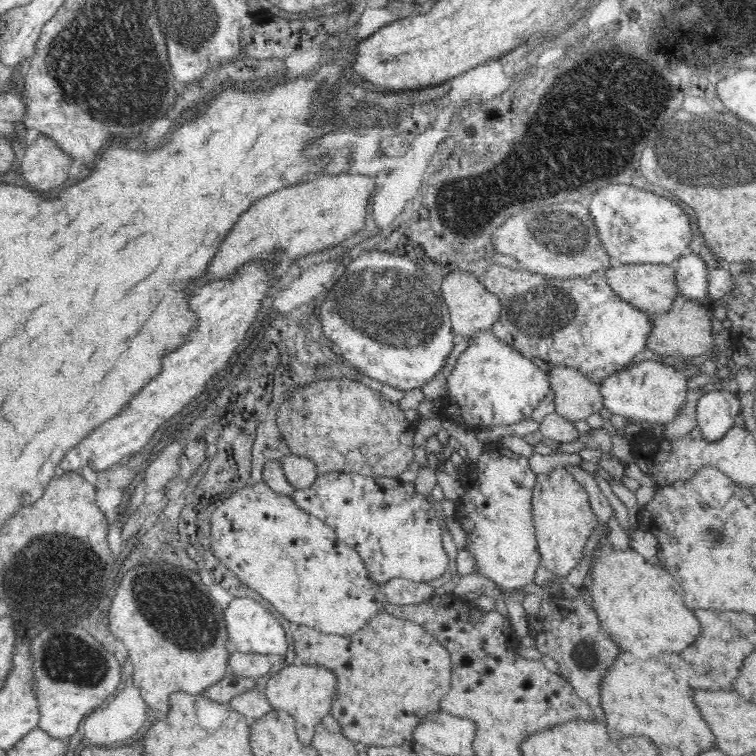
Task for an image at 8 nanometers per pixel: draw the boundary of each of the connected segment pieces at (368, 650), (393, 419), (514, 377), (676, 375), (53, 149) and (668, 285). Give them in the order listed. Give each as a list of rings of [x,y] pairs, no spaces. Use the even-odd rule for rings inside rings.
[[[380,611],[370,618],[361,630],[347,637],[330,635],[318,629],[299,625],[293,629],[296,656],[306,665],[322,665],[332,669],[337,686],[332,699],[330,713],[341,726],[341,734],[356,742],[360,748],[374,746],[402,746],[412,744],[412,732],[424,716],[438,712],[440,700],[450,692],[450,651],[426,632],[422,625],[404,620],[396,613]]]
[[[334,376],[320,380],[310,388],[294,390],[292,400],[288,396],[280,406],[277,427],[292,455],[308,458],[314,462],[319,473],[342,472],[398,477],[414,461],[414,423],[405,417],[404,411],[396,403],[386,400],[376,387],[349,378]]]
[[[489,332],[467,339],[469,346],[456,361],[447,378],[448,392],[440,399],[443,419],[477,430],[481,426],[508,426],[530,417],[551,390],[549,374]]]
[[[643,360],[632,368],[618,371],[600,382],[599,390],[604,399],[607,414],[619,414],[627,419],[647,420],[650,424],[668,424],[674,422],[684,401],[691,376],[687,374],[687,366],[682,370],[674,370],[672,366],[654,360]]]
[[[38,134],[35,143],[25,148],[21,161],[24,182],[38,192],[50,192],[56,186],[64,184],[74,158],[68,156],[46,134]]]
[[[617,264],[611,265],[610,268],[606,268],[603,271],[606,275],[606,282],[615,293],[622,299],[632,304],[637,310],[644,312],[648,316],[660,317],[665,313],[668,313],[674,303],[674,298],[679,296],[678,285],[674,281],[674,266],[671,265],[659,265],[659,264]]]

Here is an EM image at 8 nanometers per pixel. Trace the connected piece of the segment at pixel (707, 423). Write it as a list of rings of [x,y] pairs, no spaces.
[[[713,390],[702,395],[696,402],[697,427],[707,442],[719,442],[734,426],[734,419],[740,413],[738,394],[724,390]]]

